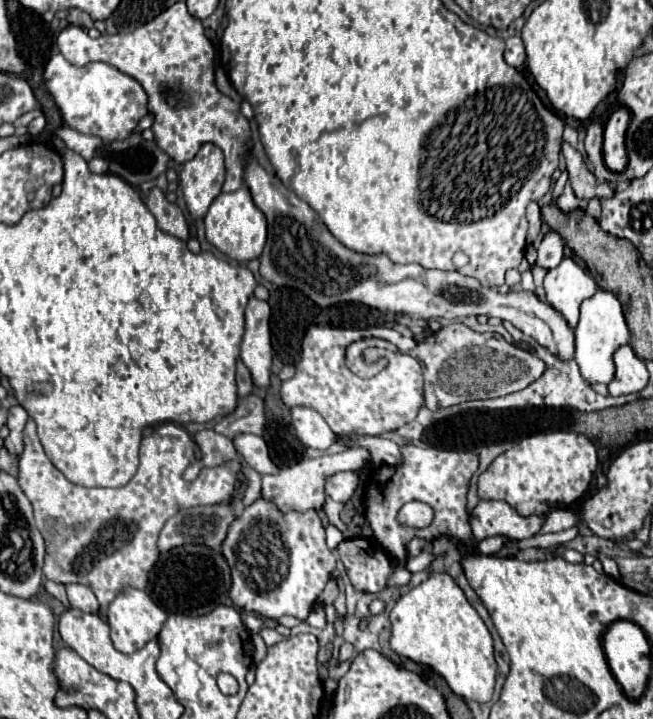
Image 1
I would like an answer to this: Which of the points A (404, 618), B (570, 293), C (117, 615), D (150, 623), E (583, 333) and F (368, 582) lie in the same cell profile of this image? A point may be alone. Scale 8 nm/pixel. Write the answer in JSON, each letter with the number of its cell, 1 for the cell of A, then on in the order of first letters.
{"A":1,"B":2,"C":3,"D":3,"E":4,"F":5}

